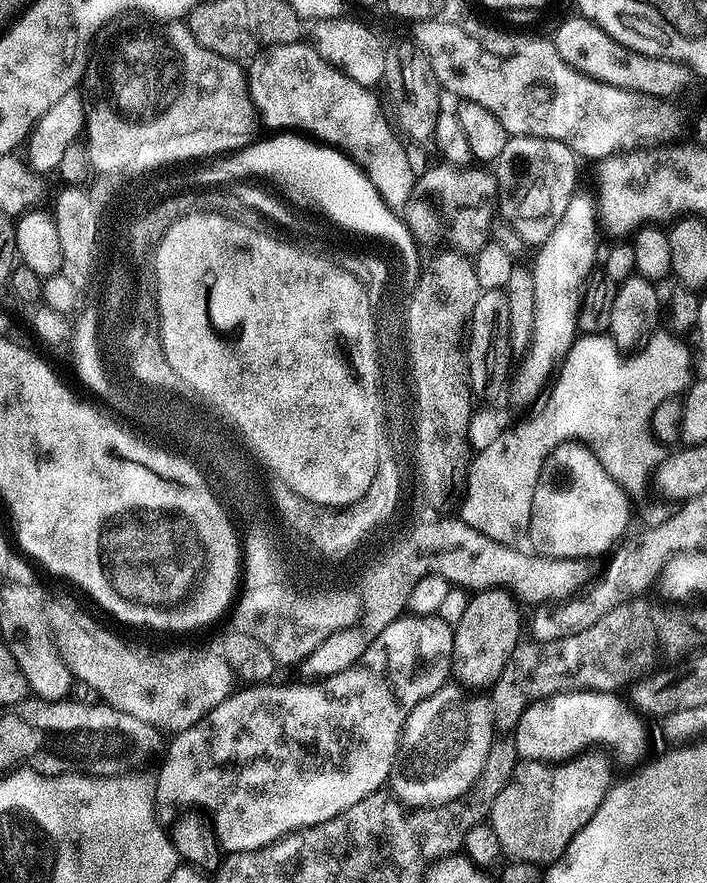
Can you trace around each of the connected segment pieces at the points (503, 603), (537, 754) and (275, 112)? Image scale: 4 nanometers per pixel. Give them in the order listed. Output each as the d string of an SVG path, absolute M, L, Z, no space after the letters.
M480 590L468 601L466 625L468 636L472 641L468 644L468 664L459 665L458 676L468 688L487 689L500 676L500 669L516 649L516 606L515 599L510 598L504 590Z
M559 692L544 700L535 700L514 729L517 757L521 761L563 762L591 746L603 746L609 753L617 752L624 760L639 761L648 736L643 722L635 716L637 713L631 707L628 709L620 698L614 692Z
M297 42L294 44L277 44L269 51L269 58L264 62L251 61L247 65L248 93L252 95L258 120L270 130L295 130L300 134L307 134L317 141L341 150L345 156L363 168L370 182L378 190L378 194L394 210L403 210L416 185L417 169L412 169L412 160L404 149L405 141L398 135L384 117L380 109L380 100L375 96L371 87L364 87L349 78L344 72L327 61L311 43Z

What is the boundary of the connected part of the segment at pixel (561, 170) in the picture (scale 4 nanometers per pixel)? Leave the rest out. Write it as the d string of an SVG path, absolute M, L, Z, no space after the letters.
M509 136L506 146L502 146L502 154L494 161L496 191L498 193L498 212L503 223L508 225L523 238L528 246L539 246L554 234L558 222L566 214L566 206L570 206L570 198L577 195L576 163L578 157L562 142L547 140L537 136Z

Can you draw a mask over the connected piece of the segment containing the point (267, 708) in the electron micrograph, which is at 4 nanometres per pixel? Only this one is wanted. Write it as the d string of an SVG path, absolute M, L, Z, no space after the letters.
M405 614L399 616L394 622L390 622L390 626L386 626L386 630L382 630L382 634L378 634L378 638L374 638L374 642L370 642L370 646L361 654L354 666L350 666L338 674L315 682L299 682L300 684L284 684L282 686L276 686L276 683L269 682L244 686L241 692L240 689L233 691L232 695L226 697L221 704L214 706L214 710L210 710L202 719L194 722L194 726L177 732L171 737L163 757L163 760L165 759L164 766L156 776L156 784L154 780L155 799L161 805L181 804L184 808L205 808L212 815L210 827L215 833L217 843L225 853L249 852L265 848L266 845L273 844L276 840L282 839L283 836L289 836L290 833L297 832L300 828L321 824L342 814L342 810L350 810L350 806L354 806L354 802L362 802L362 798L381 791L389 783L392 763L396 760L396 751L400 745L400 736L403 733L407 716L414 710L414 706L449 683L448 675L451 672L453 675L454 672L452 647L456 644L452 632L454 632L453 625L448 624L439 615Z

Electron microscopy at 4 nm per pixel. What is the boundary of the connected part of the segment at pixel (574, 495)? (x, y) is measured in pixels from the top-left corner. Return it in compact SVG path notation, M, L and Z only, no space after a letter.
M579 442L560 445L541 463L534 478L532 518L527 519L526 532L540 540L549 538L549 551L588 562L591 556L611 553L633 523L633 497L604 469L599 458Z

